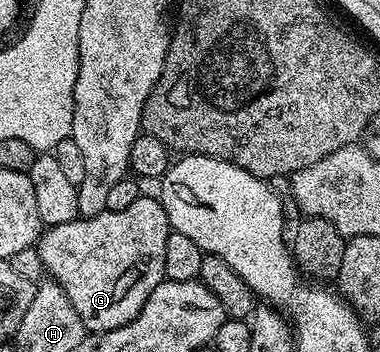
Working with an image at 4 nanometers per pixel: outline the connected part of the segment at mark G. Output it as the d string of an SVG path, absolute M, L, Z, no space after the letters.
M142 194L125 210L105 211L95 216L83 216L72 222L49 225L41 233L36 247L49 279L55 280L64 294L68 294L68 302L72 302L76 314L80 314L80 322L84 322L87 333L97 334L116 330L136 318L148 294L156 290L156 286L166 275L164 242L168 242L171 231L161 199L154 197L153 200Z

